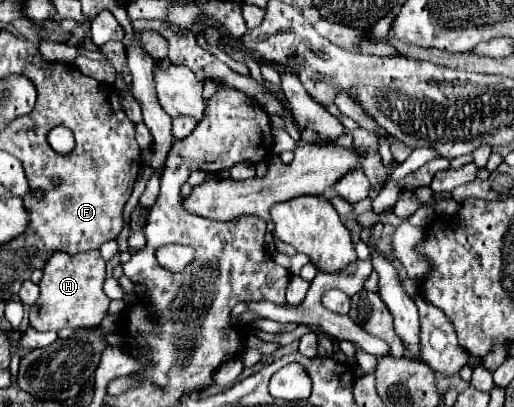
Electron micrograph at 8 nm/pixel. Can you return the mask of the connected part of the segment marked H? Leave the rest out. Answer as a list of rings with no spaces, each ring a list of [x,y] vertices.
[[[87,251],[77,255],[53,253],[43,269],[39,283],[41,295],[29,309],[31,327],[37,331],[61,331],[63,327],[97,327],[107,315],[109,299],[103,293],[105,261],[99,251]]]

